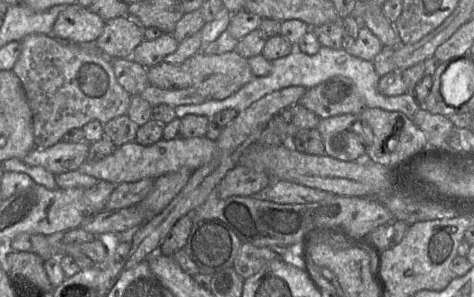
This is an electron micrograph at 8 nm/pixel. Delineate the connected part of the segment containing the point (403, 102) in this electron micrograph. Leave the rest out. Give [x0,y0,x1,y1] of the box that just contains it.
[175,45,419,121]

